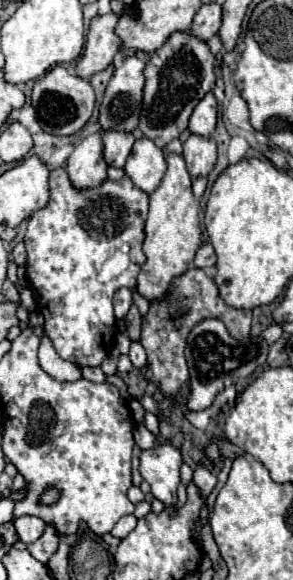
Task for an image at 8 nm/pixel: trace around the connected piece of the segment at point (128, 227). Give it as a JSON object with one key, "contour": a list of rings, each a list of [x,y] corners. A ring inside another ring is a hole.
{"contour":[[[54,168],[48,180],[50,200],[42,210],[36,210],[26,228],[24,244],[28,252],[26,276],[38,296],[38,310],[44,316],[44,328],[56,348],[56,352],[74,362],[78,368],[100,366],[112,350],[116,334],[116,318],[112,308],[112,296],[118,288],[136,286],[136,276],[144,264],[144,220],[148,214],[148,194],[138,190],[130,178],[118,182],[106,180],[100,188],[76,190],[64,168]]]}

